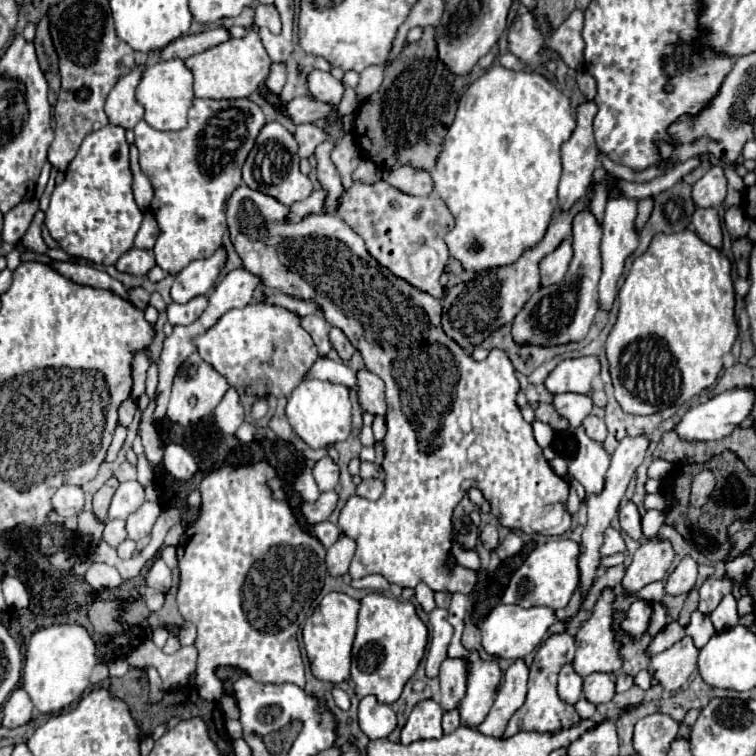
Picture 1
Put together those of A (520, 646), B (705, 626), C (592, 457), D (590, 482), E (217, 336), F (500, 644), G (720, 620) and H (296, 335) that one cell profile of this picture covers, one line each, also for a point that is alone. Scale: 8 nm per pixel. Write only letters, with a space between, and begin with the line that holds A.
A F
B
C D
E H
G

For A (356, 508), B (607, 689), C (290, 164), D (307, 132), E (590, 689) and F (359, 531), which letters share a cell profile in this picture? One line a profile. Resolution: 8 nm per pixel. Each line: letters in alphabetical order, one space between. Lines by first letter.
A F
B E
C
D

